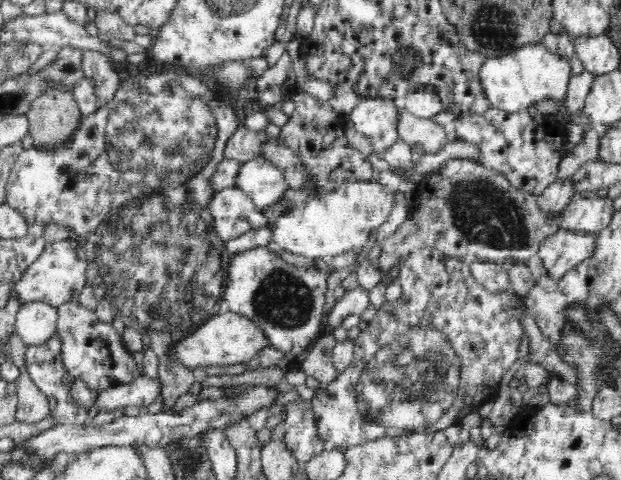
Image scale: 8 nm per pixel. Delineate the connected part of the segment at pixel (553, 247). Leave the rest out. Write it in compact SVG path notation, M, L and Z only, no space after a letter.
M559 229L540 243L537 256L546 266L547 275L560 281L569 269L596 253L597 233Z

